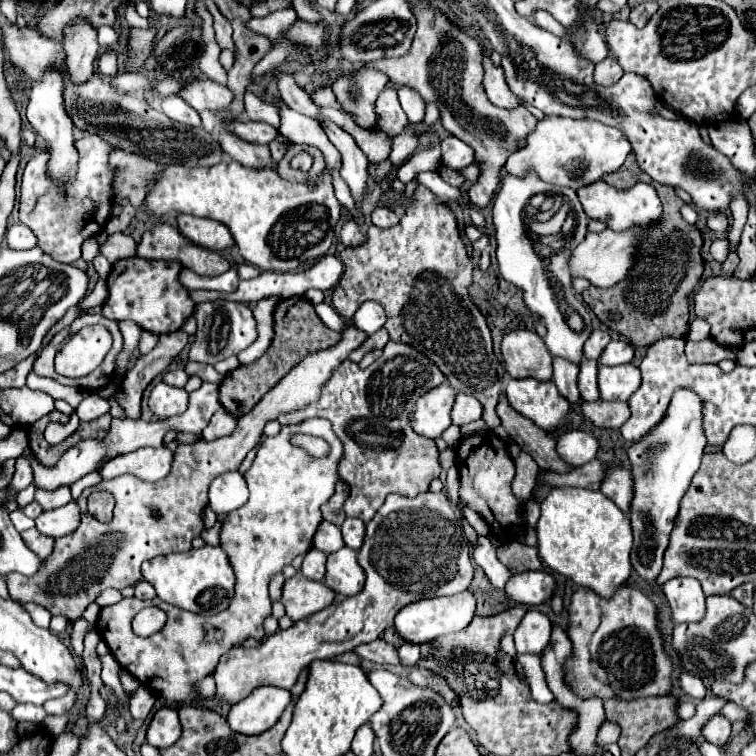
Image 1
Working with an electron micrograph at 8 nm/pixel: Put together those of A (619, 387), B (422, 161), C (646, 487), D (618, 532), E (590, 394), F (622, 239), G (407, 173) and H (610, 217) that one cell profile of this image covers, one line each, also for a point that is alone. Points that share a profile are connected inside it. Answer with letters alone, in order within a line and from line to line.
A
B G
C
D
E
F
H

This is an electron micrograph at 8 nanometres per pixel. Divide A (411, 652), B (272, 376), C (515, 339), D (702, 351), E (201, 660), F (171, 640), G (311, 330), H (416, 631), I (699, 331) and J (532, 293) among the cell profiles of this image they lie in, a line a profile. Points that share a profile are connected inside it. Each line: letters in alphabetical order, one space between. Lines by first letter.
A
B G
C
D
E F
H
I
J

